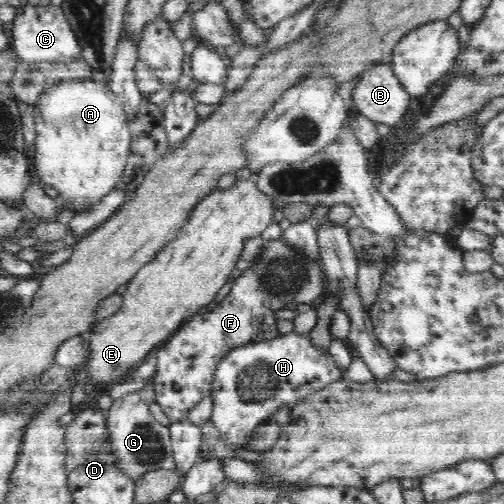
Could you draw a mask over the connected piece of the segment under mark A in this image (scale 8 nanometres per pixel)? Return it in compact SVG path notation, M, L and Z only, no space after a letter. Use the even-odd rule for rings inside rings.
M76 79L46 88L34 107L36 152L31 161L31 171L37 181L50 184L59 192L57 199L60 206L87 211L114 190L131 154L129 120L122 105L110 90L89 79Z

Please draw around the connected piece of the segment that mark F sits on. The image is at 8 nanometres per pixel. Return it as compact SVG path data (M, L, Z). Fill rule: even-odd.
M284 237L266 242L262 247L260 256L256 262L244 269L239 275L235 275L234 281L227 288L219 304L206 313L196 313L187 319L183 326L157 351L157 369L153 374L155 390L155 402L157 402L172 423L182 422L188 419L188 412L206 396L211 395L214 384L216 368L218 364L234 350L248 343L262 343L278 336L277 319L273 318L274 309L288 309L288 306L305 305L317 298L323 298L326 294L326 271L321 261L308 259L304 253L296 250L296 247L286 243Z

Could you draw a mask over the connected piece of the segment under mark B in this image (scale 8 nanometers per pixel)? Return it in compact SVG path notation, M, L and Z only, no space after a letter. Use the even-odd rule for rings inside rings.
M390 63L372 64L359 77L352 92L358 112L369 122L396 126L404 118L411 96L401 87Z

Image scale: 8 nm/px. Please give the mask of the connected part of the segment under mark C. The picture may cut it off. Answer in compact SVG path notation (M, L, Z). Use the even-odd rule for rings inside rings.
M26 5L17 10L14 21L9 26L13 33L13 46L19 61L24 62L70 62L83 59L78 40L61 8L54 6Z

